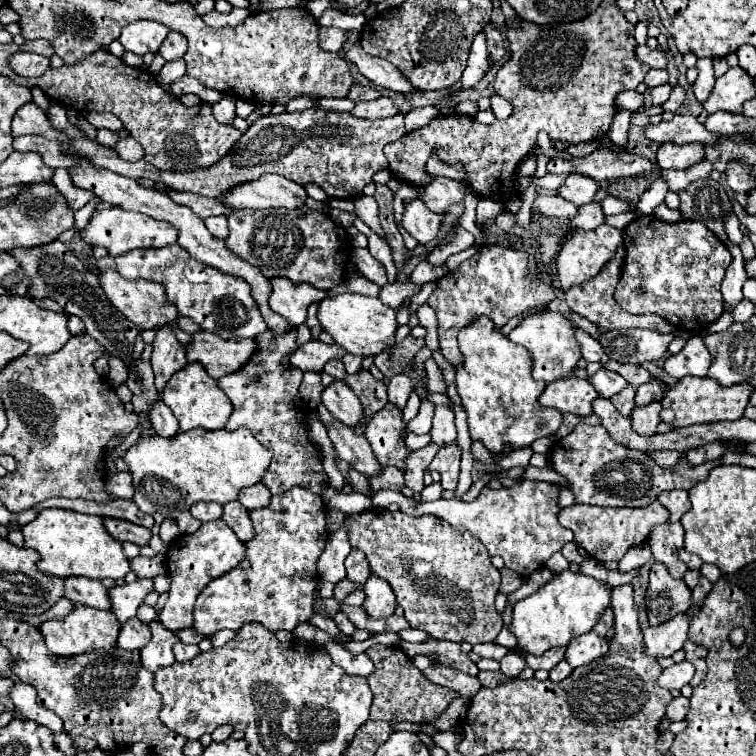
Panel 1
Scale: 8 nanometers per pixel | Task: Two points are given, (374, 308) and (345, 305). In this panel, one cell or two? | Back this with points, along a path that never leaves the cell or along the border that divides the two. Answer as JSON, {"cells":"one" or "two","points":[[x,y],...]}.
{"cells":"one","points":[[358,312]]}

